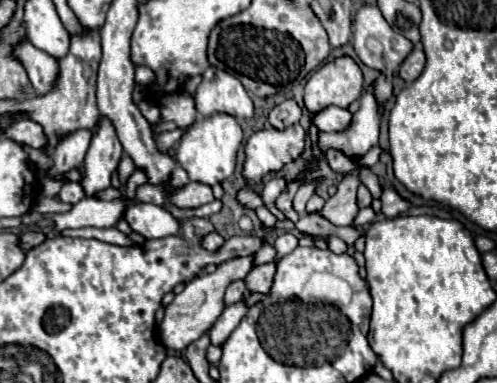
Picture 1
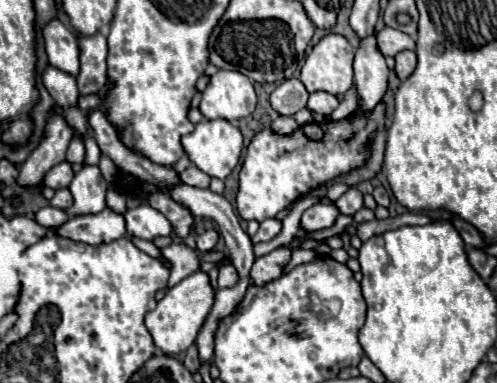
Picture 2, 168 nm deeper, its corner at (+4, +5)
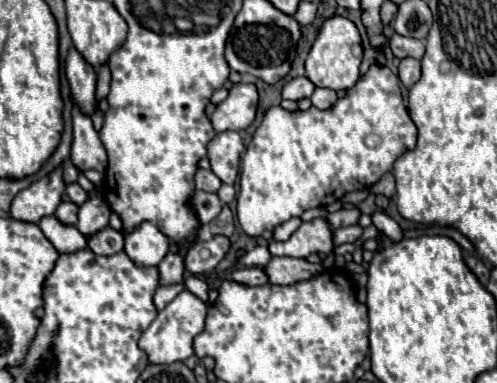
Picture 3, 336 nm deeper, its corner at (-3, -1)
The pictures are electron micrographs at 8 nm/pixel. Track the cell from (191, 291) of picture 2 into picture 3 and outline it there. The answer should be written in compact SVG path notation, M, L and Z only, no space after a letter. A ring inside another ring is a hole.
M183 290L173 302L169 302L153 320L153 324L143 332L139 338L139 348L143 348L149 356L149 362L153 364L173 364L183 362L189 356L195 354L193 350L193 338L203 332L205 318L207 318L207 304L197 298L193 292Z

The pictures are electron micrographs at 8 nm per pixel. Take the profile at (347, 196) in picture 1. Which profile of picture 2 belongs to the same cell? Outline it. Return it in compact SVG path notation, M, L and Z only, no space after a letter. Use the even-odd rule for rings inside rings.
M316 204L302 214L300 228L304 232L318 232L334 226L336 218L338 218L338 210L334 204Z

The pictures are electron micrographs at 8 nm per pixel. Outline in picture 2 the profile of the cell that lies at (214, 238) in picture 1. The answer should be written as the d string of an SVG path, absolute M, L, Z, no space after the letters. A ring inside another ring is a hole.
M206 230L204 234L196 236L196 250L198 252L210 252L218 244L218 232L216 230Z

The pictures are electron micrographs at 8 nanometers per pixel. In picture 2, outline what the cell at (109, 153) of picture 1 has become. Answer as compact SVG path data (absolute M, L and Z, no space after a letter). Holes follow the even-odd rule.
M84 166L72 180L70 192L74 196L74 206L66 212L70 216L96 214L106 208L108 182L102 178L98 166Z

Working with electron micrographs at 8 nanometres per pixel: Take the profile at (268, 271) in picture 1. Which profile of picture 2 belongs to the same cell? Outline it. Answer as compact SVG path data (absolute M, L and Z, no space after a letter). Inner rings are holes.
M282 246L282 248L276 248L274 252L270 252L262 258L256 258L252 272L250 272L252 282L256 286L264 286L264 284L280 278L284 272L284 266L290 262L290 256L292 256L292 250Z

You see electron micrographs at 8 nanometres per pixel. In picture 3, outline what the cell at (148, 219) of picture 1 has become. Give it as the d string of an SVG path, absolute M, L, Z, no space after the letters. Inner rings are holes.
M141 222L133 232L125 234L125 252L139 266L157 266L169 250L169 238L153 222Z

